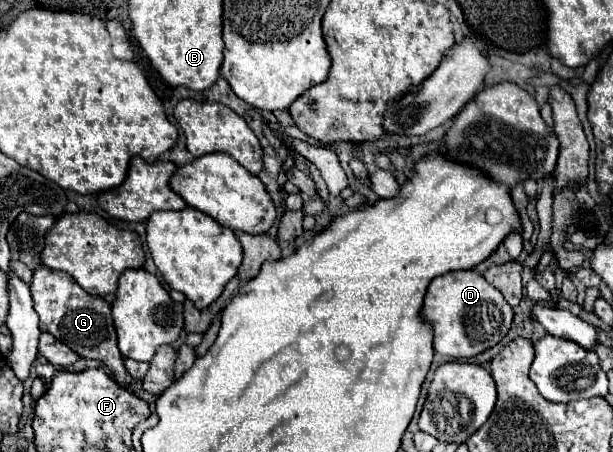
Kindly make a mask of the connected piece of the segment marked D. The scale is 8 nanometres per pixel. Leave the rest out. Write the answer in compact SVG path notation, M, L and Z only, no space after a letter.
M457 270L457 272L441 274L431 280L425 300L423 300L421 318L433 328L433 350L435 352L443 356L451 356L451 358L471 358L471 356L485 352L487 348L495 346L499 340L505 338L505 334L511 328L513 308L505 302L503 294L497 288L493 288L481 274L477 274L475 270Z

